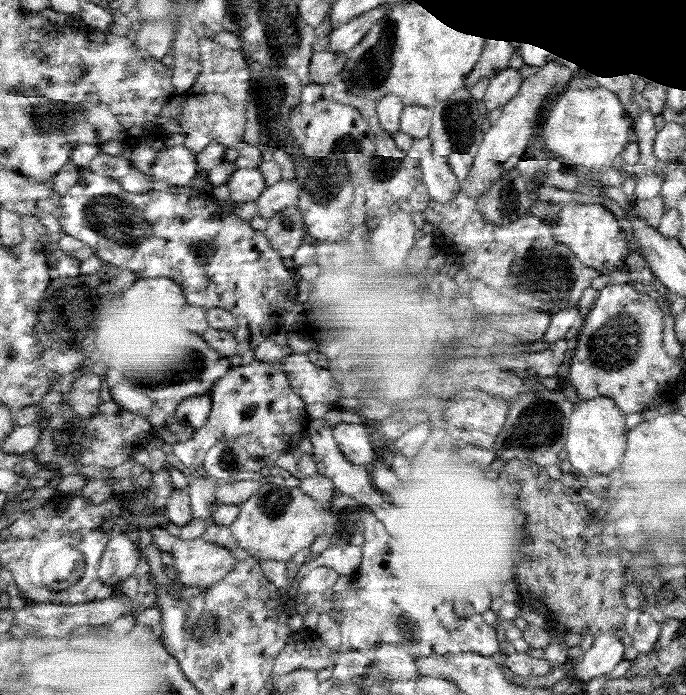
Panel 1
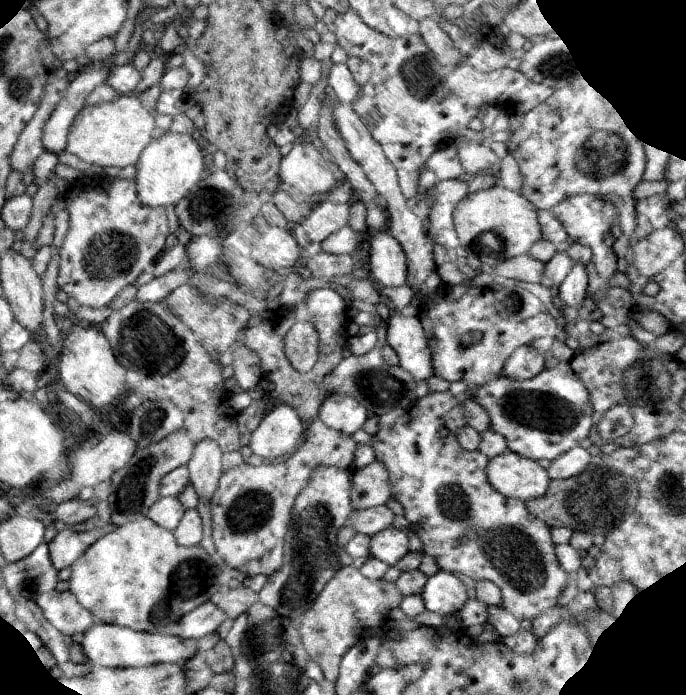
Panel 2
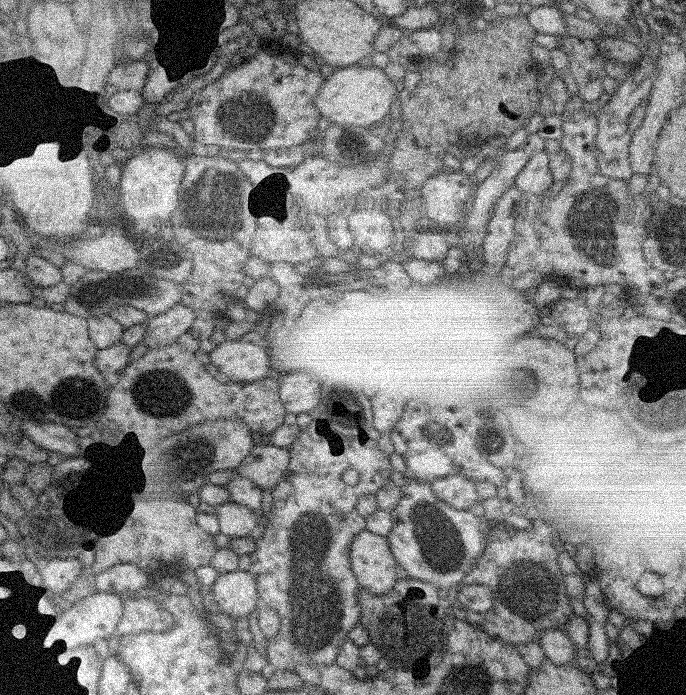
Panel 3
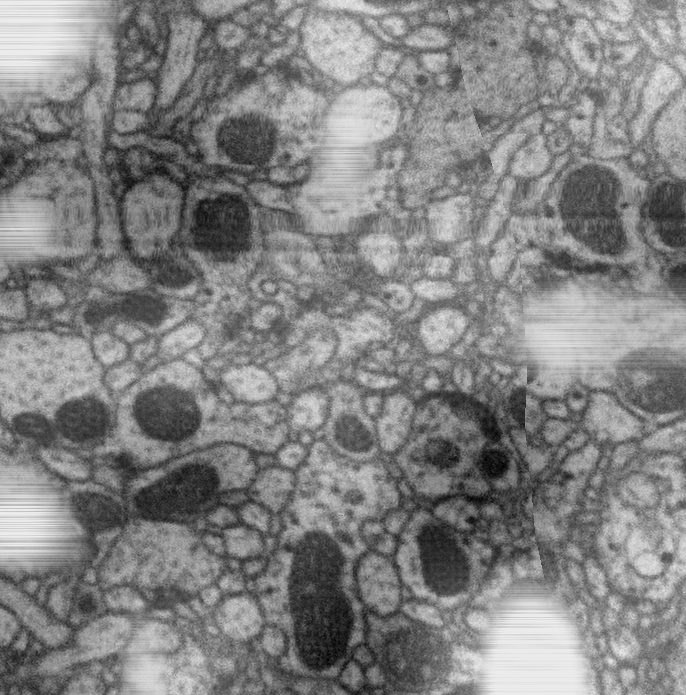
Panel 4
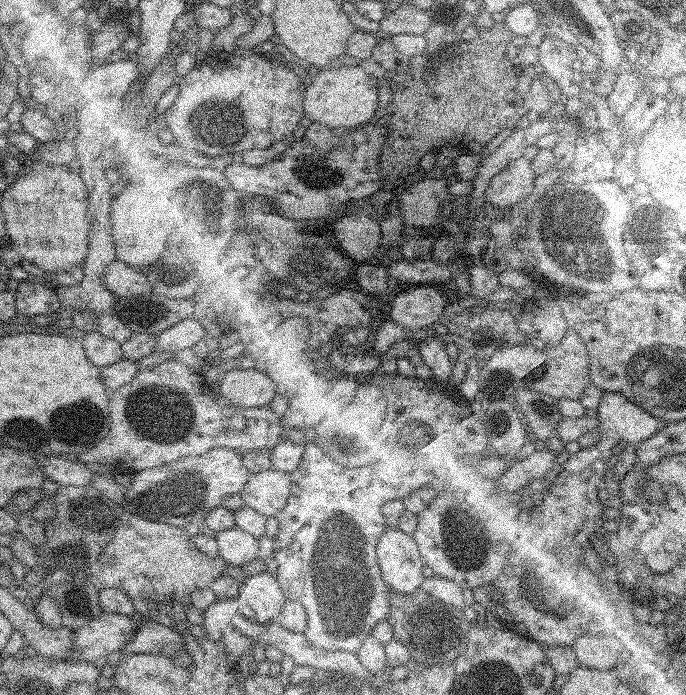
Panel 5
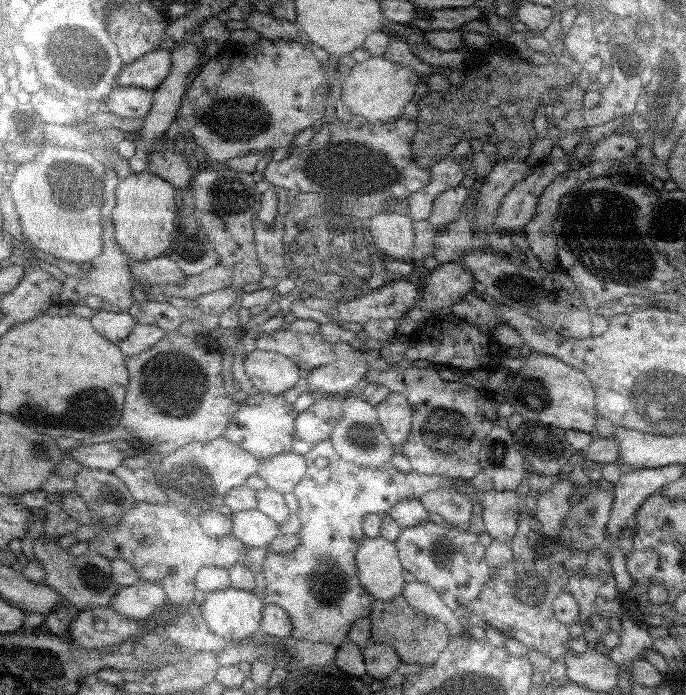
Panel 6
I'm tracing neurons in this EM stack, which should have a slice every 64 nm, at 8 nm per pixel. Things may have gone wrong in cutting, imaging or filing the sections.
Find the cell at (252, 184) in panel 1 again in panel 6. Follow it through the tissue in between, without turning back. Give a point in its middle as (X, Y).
(254, 529)

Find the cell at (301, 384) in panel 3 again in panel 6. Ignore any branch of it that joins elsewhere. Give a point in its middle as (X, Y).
(338, 377)

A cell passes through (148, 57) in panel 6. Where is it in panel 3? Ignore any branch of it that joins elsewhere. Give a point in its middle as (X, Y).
(131, 77)

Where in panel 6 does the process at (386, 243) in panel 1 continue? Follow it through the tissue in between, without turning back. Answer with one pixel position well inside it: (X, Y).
(269, 373)

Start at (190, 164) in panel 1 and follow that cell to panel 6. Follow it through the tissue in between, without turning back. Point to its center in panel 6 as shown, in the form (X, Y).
(229, 613)

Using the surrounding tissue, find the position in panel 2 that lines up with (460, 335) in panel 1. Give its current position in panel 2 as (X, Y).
(249, 322)

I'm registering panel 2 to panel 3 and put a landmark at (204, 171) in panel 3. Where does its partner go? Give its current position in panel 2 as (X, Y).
(119, 326)

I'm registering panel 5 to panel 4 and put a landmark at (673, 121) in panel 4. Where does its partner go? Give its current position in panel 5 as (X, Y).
(653, 144)

